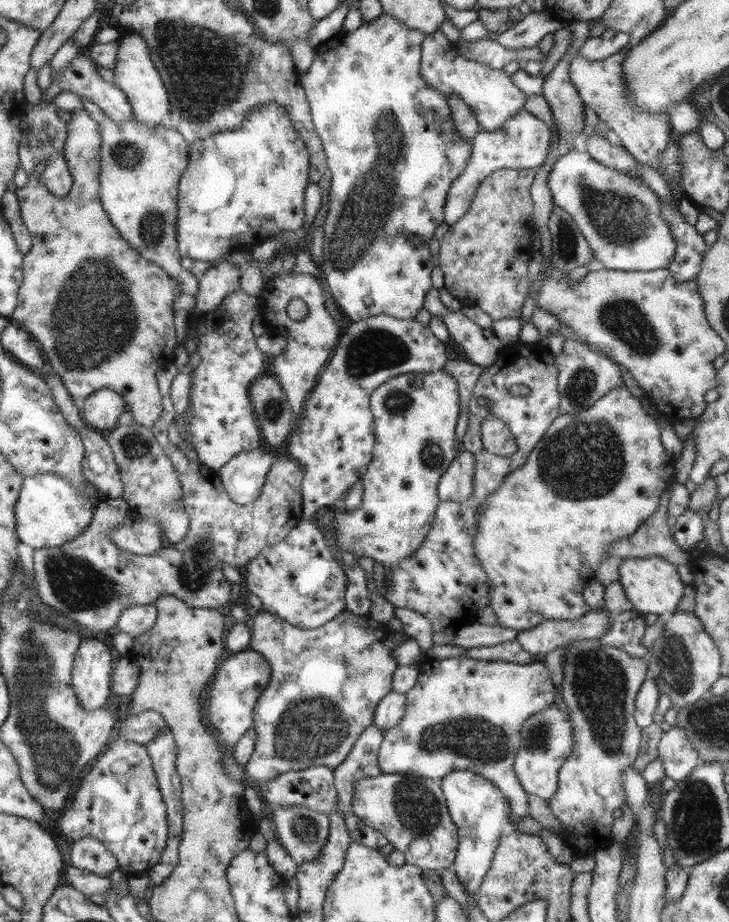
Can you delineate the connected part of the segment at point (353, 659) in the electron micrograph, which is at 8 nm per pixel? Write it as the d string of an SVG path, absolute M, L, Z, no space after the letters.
M347 609L340 612L331 622L315 629L301 629L280 619L280 617L274 614L262 610L252 614L249 625L251 627L249 649L258 652L258 654L270 663L271 677L269 678L268 686L265 686L265 689L261 690L260 696L256 699L254 714L252 714L252 719L254 719L253 729L256 731L257 735L254 750L252 751L249 761L244 766L247 776L251 777L255 783L264 784L268 782L268 780L276 778L279 774L294 770L304 770L305 768L320 765L335 769L341 762L344 762L352 745L358 740L358 737L364 732L364 729L373 724L377 704L392 691L392 677L394 671L398 668L395 658L392 657L392 650L394 650L396 646L410 641L412 637L402 632L400 640L393 640L391 636L392 631L387 624L378 623L378 621L366 615L356 615Z

